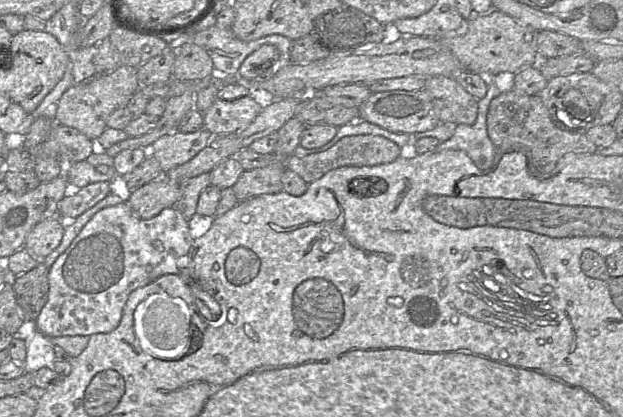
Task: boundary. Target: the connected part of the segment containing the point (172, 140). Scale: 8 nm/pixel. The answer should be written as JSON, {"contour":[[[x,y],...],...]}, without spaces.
{"contour":[[[204,128],[191,133],[174,131],[157,139],[151,145],[149,154],[159,162],[163,175],[192,159],[212,137]]]}

